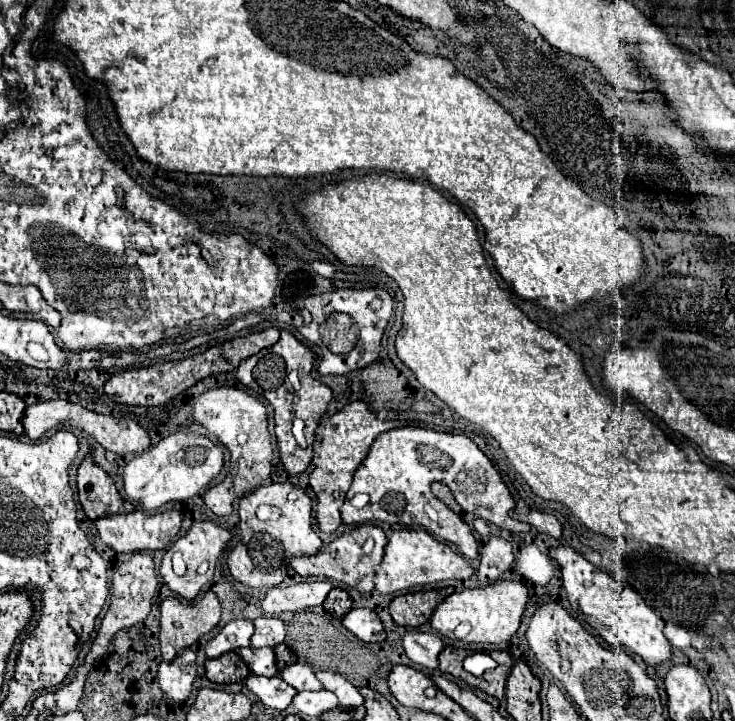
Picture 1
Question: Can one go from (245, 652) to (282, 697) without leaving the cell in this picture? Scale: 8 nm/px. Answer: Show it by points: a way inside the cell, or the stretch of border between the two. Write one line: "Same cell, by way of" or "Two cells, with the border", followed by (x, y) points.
Two cells, with the border (249, 674), (261, 675), (266, 677), (273, 677), (274, 675), (279, 674)

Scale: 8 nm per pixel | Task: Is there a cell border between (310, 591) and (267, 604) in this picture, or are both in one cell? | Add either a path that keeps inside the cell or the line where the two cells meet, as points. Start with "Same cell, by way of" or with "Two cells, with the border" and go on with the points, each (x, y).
Same cell, by way of (288, 604)

